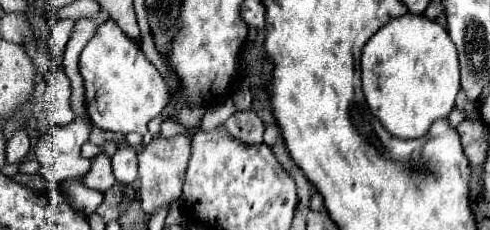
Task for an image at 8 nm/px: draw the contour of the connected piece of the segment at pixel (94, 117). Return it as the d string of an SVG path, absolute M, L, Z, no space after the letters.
M106 20L104 24L100 24L96 28L96 34L84 46L84 50L80 54L80 74L84 78L84 98L86 98L90 122L96 128L106 130L106 132L108 130L118 132L118 134L136 132L142 136L142 134L146 134L146 124L150 120L154 120L156 116L160 116L170 100L168 88L166 88L164 80L160 78L160 74L156 72L156 68L146 60L140 46L134 40L126 38L126 34L122 34L122 30L118 28L118 24L114 20Z

